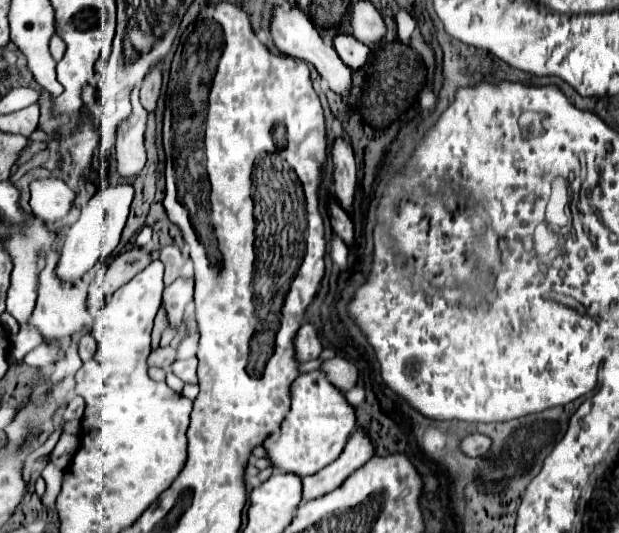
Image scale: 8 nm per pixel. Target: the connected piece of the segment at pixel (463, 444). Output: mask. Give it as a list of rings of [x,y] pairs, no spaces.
[[[472,433],[460,441],[460,449],[468,457],[482,457],[486,453],[486,447],[490,447],[490,439],[480,433]]]

